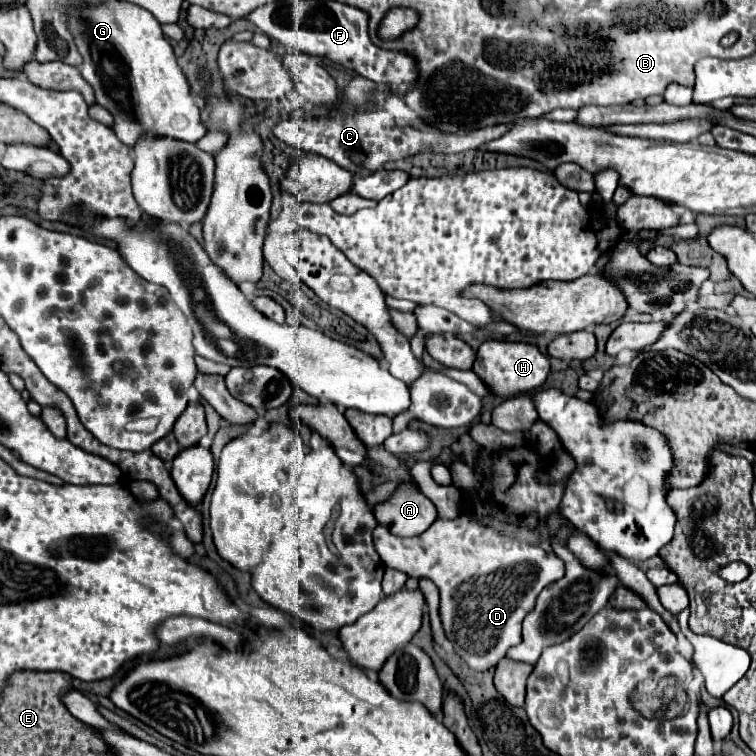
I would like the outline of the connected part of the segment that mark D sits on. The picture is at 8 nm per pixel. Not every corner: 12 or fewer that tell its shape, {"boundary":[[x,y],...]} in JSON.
{"boundary":[[464,517],[374,531],[386,567],[428,577],[476,671],[520,643],[564,575],[540,547]]}

